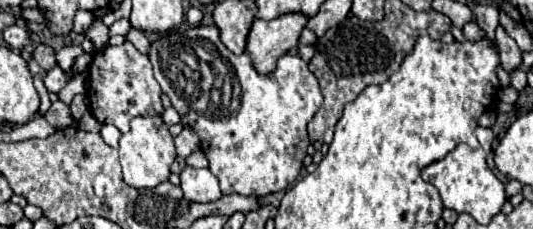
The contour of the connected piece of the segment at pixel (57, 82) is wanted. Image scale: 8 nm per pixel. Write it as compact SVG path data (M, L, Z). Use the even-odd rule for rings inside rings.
M53 67L47 75L45 75L45 87L49 93L59 93L59 89L63 89L63 85L67 83L67 75L63 73L61 67Z

